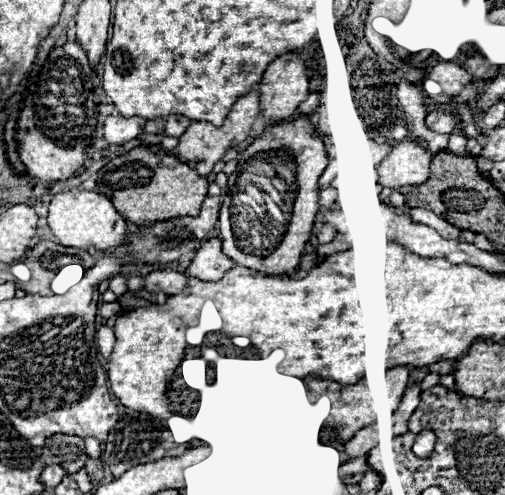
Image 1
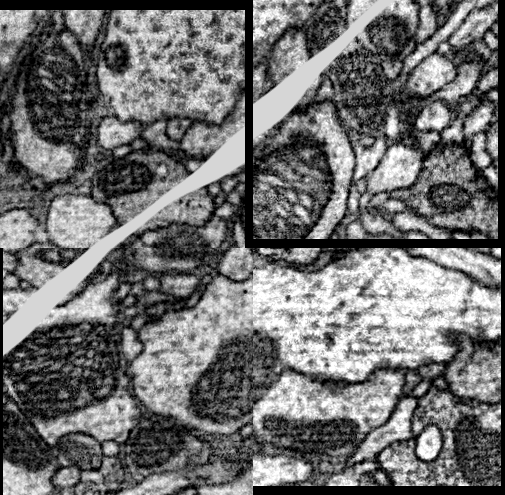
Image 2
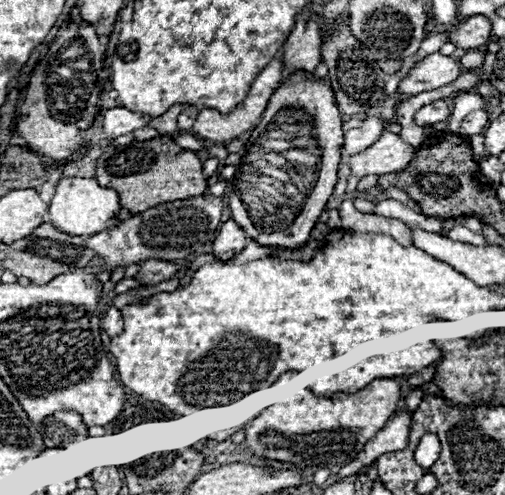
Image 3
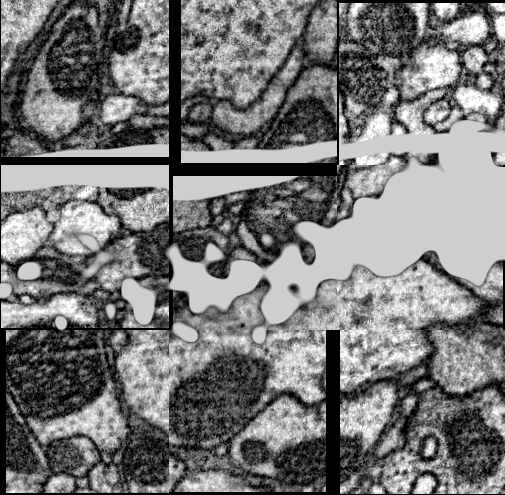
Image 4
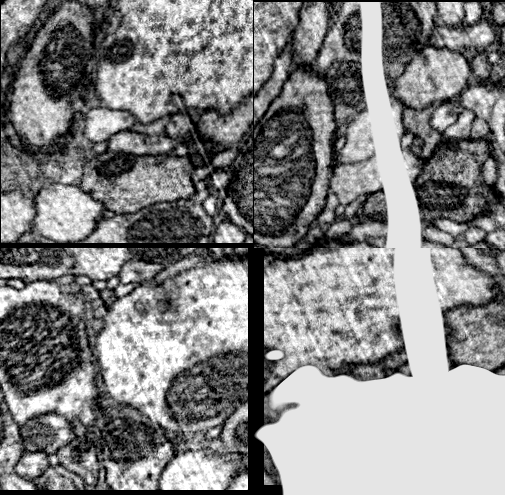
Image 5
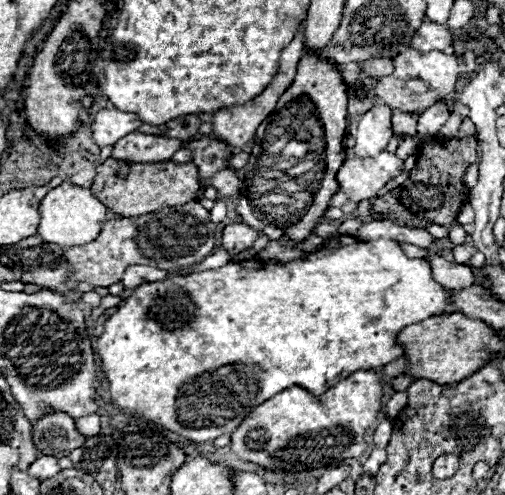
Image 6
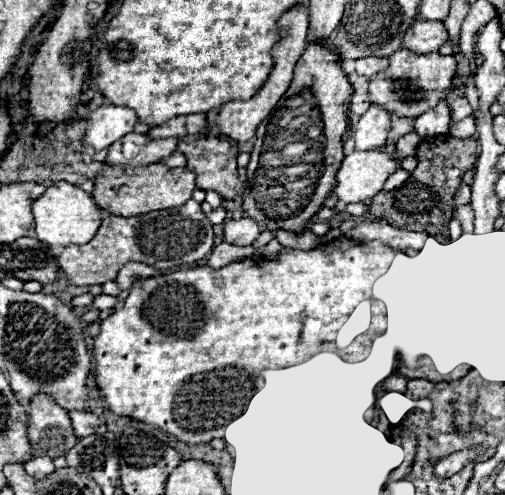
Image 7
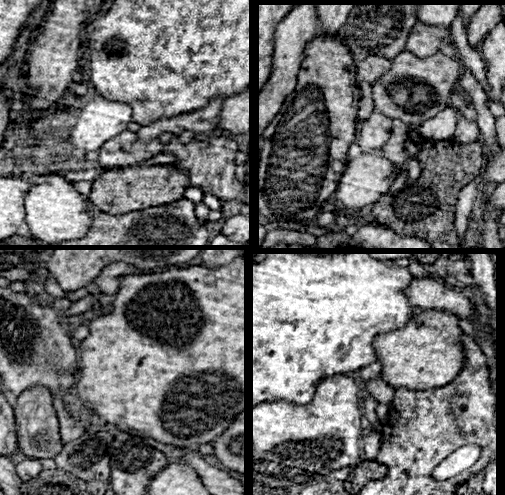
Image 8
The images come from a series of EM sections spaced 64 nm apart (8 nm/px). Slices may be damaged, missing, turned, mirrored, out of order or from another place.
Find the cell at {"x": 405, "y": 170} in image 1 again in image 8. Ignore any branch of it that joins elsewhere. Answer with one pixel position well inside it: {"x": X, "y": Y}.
{"x": 366, "y": 177}

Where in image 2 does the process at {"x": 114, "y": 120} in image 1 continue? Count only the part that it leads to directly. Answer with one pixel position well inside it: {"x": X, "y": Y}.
{"x": 112, "y": 134}

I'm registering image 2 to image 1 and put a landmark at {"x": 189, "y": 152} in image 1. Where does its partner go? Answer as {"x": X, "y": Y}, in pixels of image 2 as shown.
{"x": 189, "y": 154}

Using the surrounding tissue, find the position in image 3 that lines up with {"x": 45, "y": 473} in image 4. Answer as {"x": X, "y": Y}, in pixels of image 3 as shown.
{"x": 35, "y": 445}

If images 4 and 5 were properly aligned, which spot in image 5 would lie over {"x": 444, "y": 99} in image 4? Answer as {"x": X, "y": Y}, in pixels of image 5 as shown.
{"x": 452, "y": 105}

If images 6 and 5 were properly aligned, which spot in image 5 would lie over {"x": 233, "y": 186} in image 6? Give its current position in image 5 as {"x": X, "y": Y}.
{"x": 223, "y": 183}

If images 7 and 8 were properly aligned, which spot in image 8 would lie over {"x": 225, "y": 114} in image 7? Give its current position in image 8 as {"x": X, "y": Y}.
{"x": 221, "y": 111}

